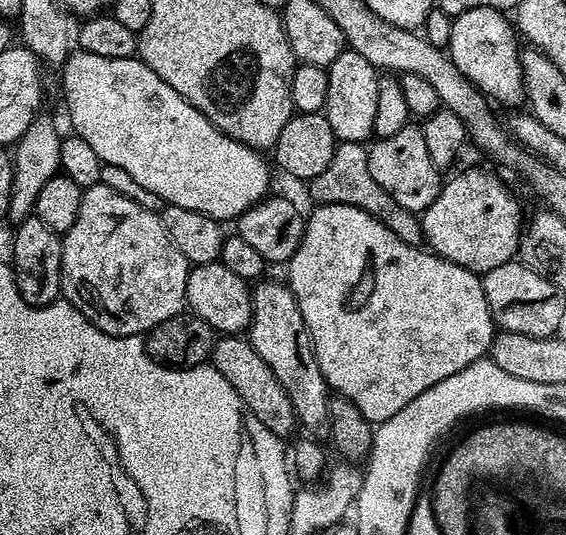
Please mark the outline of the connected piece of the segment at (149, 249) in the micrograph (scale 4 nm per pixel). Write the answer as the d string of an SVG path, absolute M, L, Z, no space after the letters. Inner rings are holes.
M100 182L83 190L82 200L80 201L80 213L76 215L76 221L72 225L72 229L65 231L61 236L61 240L61 298L71 303L76 309L80 309L80 313L84 313L84 317L88 322L92 325L96 325L104 333L108 333L109 335L145 336L156 325L160 325L160 321L168 321L168 317L176 317L187 310L186 290L188 289L188 277L190 276L192 265L186 260L184 253L180 253L180 249L176 249L176 245L172 245L172 237L168 237L168 229L164 229L162 216L159 212L144 209L144 205L136 205L136 201L128 201L128 197L120 197L120 193L116 193L116 189L108 189L108 185L104 185Z

